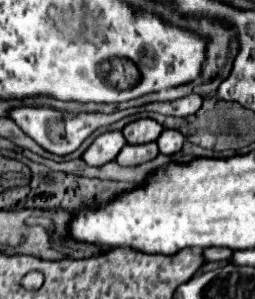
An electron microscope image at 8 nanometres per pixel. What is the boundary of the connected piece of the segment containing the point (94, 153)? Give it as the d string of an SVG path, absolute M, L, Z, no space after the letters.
M120 130L104 132L104 134L96 136L94 142L86 148L86 152L82 154L82 160L90 166L102 166L102 164L114 160L124 144L126 144L126 140Z

